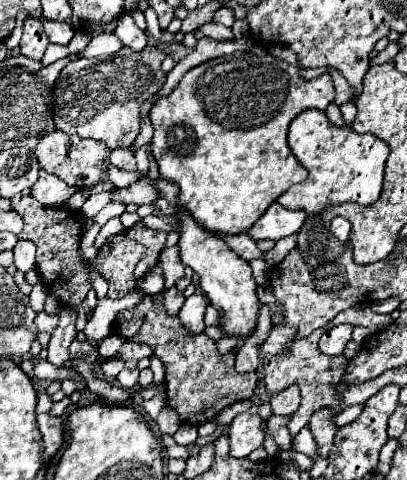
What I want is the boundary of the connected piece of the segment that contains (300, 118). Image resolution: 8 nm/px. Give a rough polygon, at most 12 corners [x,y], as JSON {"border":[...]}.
{"border":[[319,109],[289,125],[309,171],[277,199],[319,213],[379,199],[385,141]]}

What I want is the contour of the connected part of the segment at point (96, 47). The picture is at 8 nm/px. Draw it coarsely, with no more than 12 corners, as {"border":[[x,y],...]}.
{"border":[[113,33],[93,37],[77,57],[111,57],[121,49]]}

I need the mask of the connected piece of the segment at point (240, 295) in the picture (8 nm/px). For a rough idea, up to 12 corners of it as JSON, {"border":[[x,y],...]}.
{"border":[[189,213],[179,259],[219,311],[223,331],[257,327],[251,267]]}

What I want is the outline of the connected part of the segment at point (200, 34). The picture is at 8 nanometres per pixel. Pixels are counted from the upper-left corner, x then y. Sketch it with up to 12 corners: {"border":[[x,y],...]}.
{"border":[[203,23],[197,27],[197,39],[215,41],[233,39],[233,33],[219,23]]}

